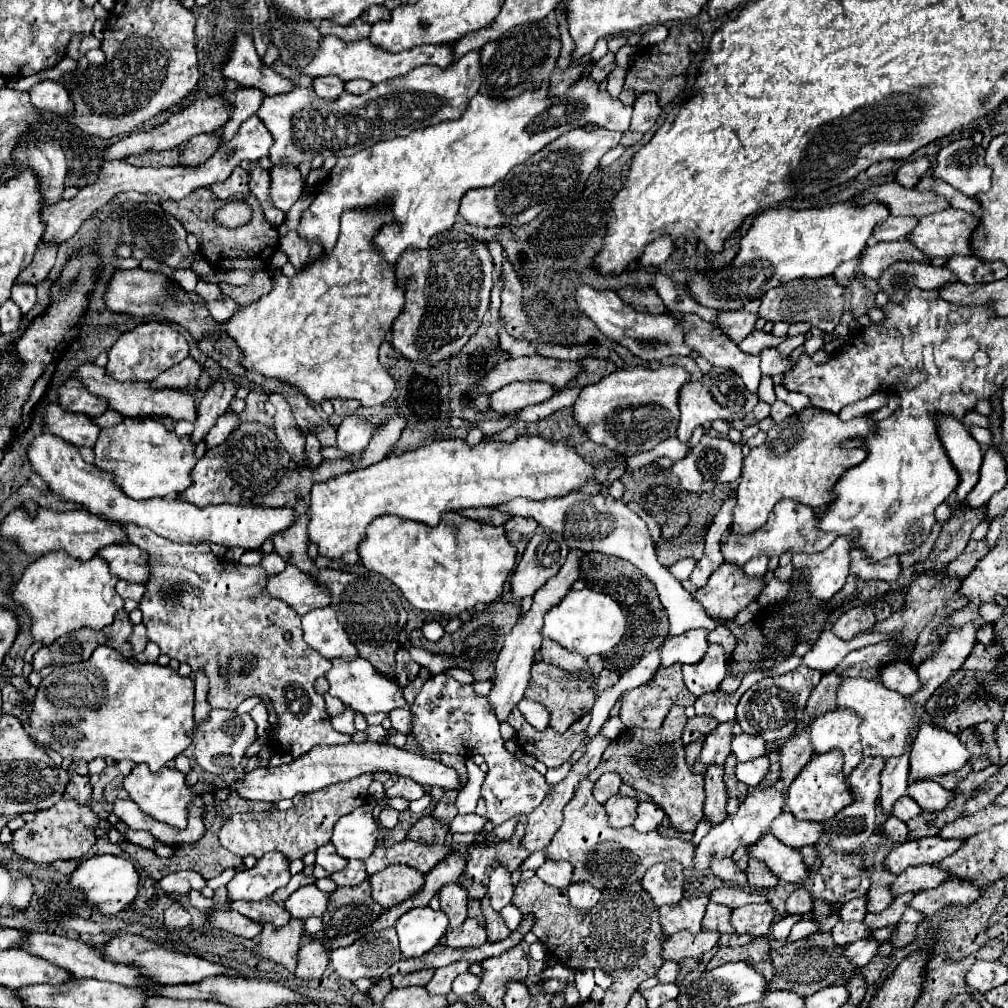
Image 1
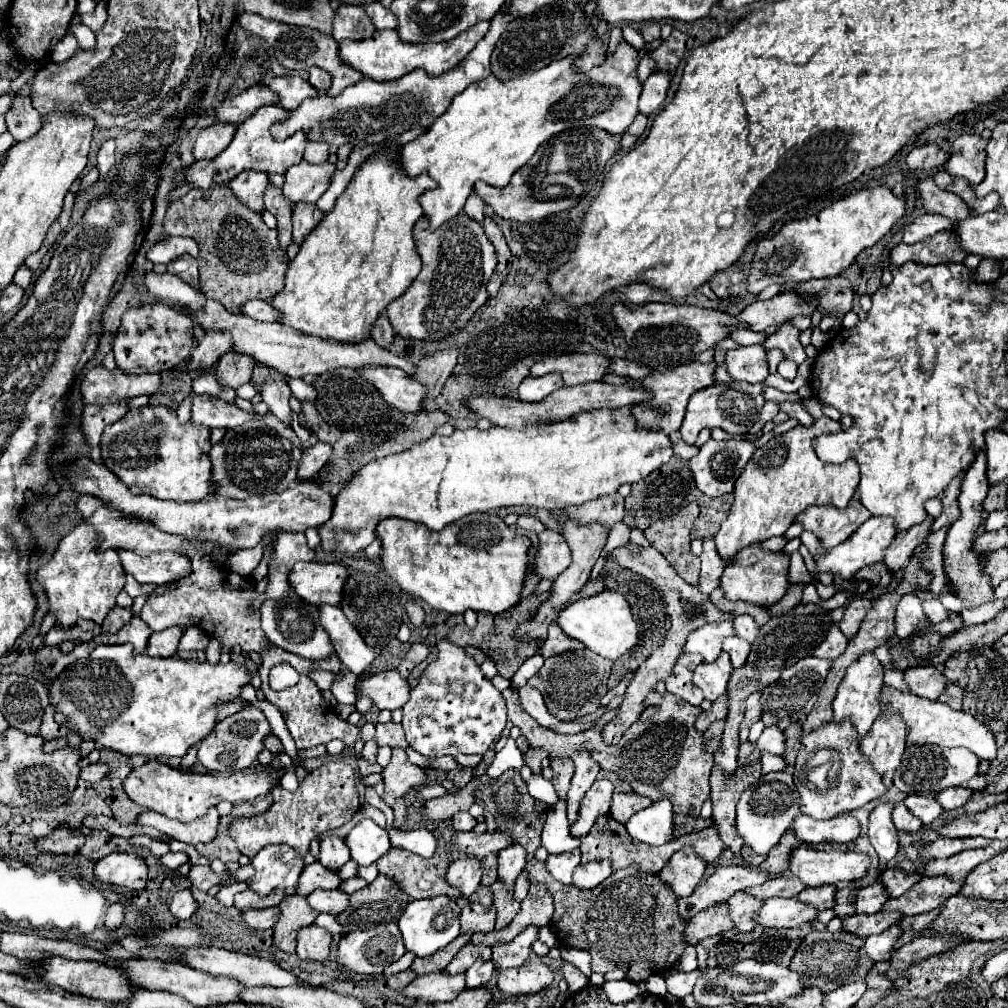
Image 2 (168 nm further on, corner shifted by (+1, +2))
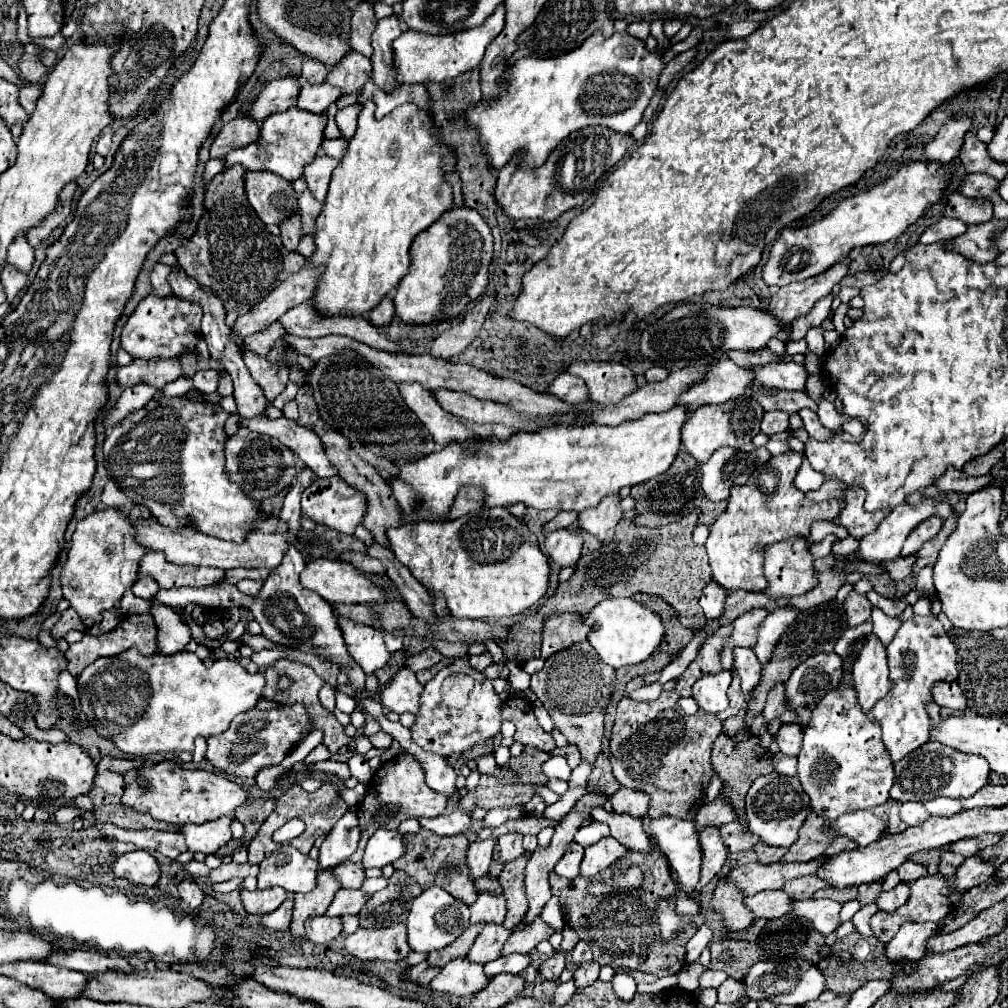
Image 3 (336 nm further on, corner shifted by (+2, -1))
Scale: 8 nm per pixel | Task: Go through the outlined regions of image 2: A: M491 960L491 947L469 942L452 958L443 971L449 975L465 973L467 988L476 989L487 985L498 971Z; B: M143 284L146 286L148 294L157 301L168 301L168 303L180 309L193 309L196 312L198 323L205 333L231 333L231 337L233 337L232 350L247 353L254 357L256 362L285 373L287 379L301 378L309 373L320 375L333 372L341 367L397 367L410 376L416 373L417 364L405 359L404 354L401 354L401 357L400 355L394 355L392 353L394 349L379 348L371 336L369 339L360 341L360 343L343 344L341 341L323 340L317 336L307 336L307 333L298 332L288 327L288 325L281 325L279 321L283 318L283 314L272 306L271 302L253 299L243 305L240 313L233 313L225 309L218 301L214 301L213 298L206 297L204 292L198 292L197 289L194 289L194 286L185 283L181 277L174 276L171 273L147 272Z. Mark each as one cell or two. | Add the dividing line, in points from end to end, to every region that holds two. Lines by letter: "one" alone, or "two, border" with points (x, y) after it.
A: two, border (490, 960), (479, 958), (465, 972)
B: two, border (240, 313), (258, 320), (278, 322)

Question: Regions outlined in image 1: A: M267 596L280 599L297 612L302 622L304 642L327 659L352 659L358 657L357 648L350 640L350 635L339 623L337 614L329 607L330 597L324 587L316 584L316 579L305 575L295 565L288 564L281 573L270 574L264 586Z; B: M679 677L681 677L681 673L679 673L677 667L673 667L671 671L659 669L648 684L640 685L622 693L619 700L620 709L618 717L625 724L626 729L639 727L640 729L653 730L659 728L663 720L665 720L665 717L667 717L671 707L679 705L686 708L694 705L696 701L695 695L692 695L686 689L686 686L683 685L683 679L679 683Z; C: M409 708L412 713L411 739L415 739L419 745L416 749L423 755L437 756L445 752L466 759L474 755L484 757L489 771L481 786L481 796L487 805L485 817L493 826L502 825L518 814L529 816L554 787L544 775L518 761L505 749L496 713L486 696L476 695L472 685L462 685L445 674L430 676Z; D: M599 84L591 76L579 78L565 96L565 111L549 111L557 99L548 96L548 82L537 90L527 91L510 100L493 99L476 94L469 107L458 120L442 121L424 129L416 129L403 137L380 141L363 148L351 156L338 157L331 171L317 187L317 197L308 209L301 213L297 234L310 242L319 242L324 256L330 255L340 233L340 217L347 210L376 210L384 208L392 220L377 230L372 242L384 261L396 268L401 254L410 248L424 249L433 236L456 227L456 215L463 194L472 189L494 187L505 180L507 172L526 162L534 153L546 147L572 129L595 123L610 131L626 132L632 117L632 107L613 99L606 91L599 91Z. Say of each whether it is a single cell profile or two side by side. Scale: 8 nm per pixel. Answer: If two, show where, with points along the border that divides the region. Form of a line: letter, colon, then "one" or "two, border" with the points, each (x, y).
A: two, border (328, 606), (313, 608), (300, 616)
B: one
C: one
D: one

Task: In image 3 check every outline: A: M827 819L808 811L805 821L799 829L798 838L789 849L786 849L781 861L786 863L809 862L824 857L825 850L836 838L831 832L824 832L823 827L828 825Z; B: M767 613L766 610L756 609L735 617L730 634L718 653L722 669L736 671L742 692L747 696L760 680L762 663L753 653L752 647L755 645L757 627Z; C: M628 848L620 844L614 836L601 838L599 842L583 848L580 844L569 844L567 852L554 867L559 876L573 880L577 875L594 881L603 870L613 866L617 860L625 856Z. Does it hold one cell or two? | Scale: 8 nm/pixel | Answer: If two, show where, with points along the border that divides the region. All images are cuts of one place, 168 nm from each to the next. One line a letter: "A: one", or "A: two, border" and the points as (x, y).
A: one
B: two, border (751, 648), (748, 646), (736, 646), (732, 650), (732, 669)
C: two, border (584, 848), (579, 865), (580, 874)

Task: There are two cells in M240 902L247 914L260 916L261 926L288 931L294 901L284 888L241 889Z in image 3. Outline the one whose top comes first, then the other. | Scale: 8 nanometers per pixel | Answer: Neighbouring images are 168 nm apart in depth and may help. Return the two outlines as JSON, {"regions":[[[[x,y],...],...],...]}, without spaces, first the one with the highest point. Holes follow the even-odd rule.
{"regions":[[[[271,887],[264,890],[240,890],[240,902],[247,914],[265,915],[280,908],[281,904],[289,897],[288,892],[281,887]]],[[[289,895],[283,904],[281,904],[280,908],[273,910],[273,912],[269,912],[269,914],[260,916],[261,926],[271,928],[271,930],[275,931],[288,931],[290,917],[292,917],[293,904],[294,901],[291,895]]]]}

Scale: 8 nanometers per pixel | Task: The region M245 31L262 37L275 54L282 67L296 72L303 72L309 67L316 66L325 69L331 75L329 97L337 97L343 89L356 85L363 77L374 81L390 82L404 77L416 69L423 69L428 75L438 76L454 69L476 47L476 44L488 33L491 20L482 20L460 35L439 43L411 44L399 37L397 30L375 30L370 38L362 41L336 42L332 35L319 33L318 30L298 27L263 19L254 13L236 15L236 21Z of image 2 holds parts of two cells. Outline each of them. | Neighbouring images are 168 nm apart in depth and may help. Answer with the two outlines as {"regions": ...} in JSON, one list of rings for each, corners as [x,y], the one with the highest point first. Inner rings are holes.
{"regions":[[[[242,13],[236,15],[236,21],[245,31],[253,33],[257,37],[262,37],[266,44],[270,46],[275,54],[275,58],[282,67],[288,68],[296,72],[303,72],[309,67],[316,66],[325,69],[331,75],[330,89],[327,93],[329,97],[337,97],[342,94],[343,89],[347,89],[351,85],[356,85],[358,81],[363,79],[363,73],[351,68],[348,64],[343,64],[339,57],[339,42],[334,40],[332,35],[319,33],[318,30],[306,27],[298,27],[263,19],[254,13]]],[[[482,20],[460,35],[439,43],[429,42],[426,44],[411,44],[403,41],[399,37],[397,30],[375,30],[370,38],[362,41],[339,42],[339,57],[343,64],[348,64],[351,68],[363,73],[374,81],[390,82],[404,77],[407,73],[416,69],[423,69],[428,75],[438,76],[454,69],[465,59],[476,47],[476,44],[488,33],[491,20]]]]}

